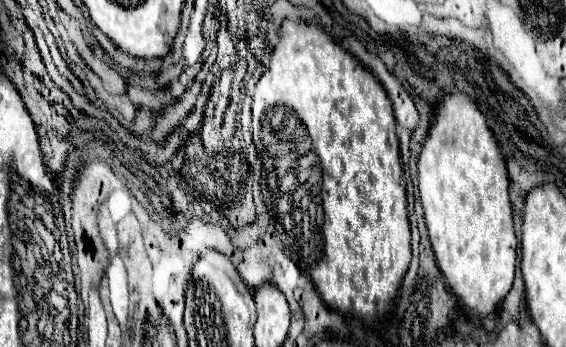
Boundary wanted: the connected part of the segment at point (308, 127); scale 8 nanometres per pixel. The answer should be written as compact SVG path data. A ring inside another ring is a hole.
M283 20L281 32L279 32L279 44L275 46L271 54L269 68L263 72L255 86L253 94L253 142L257 146L257 152L263 154L263 198L265 206L269 208L269 214L275 220L275 230L279 232L279 238L283 240L283 246L291 250L291 256L295 264L311 274L321 298L325 304L333 310L339 310L341 314L353 314L363 318L367 324L379 320L385 316L387 308L397 296L397 290L401 286L401 280L407 272L409 260L411 260L411 232L409 232L409 220L407 220L407 198L405 190L401 186L401 156L399 156L399 138L395 134L395 114L393 104L381 86L381 82L345 48L341 48L333 36L329 36L319 26L311 26L305 20ZM297 180L299 184L305 184L309 190L319 188L321 182L329 184L329 192L283 192L285 186L293 184Z

